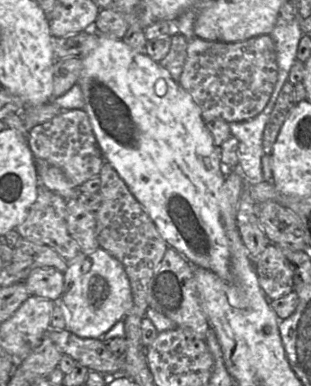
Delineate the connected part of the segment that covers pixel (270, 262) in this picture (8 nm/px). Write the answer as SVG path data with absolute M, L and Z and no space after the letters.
M269 243L254 262L259 284L270 301L294 290L293 271L276 245Z

